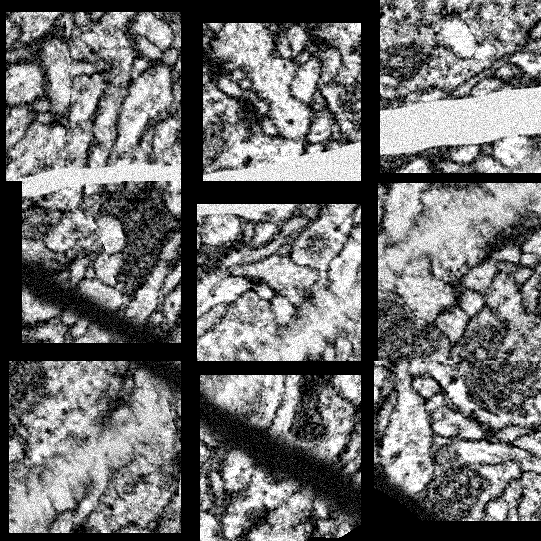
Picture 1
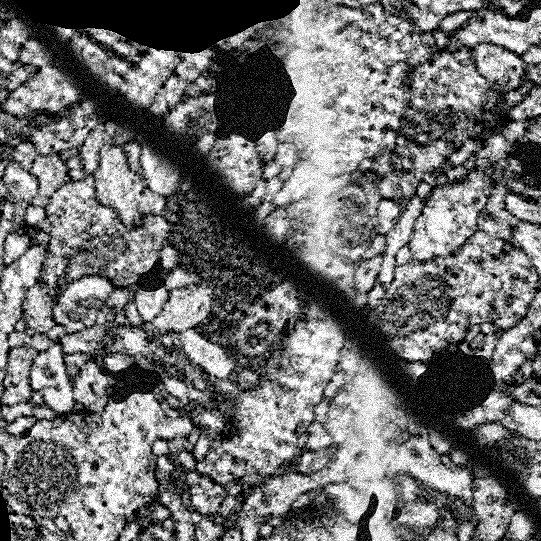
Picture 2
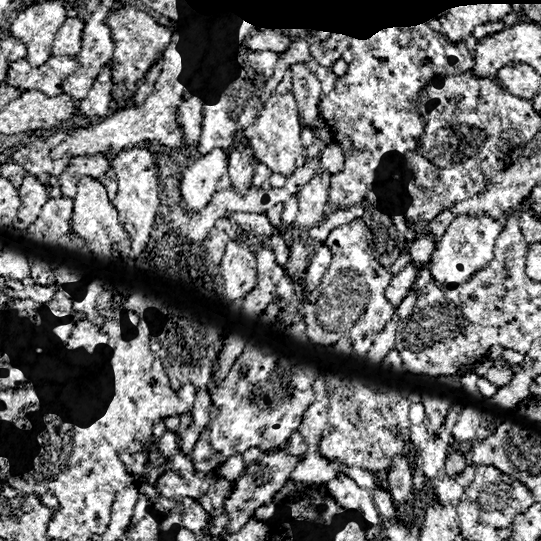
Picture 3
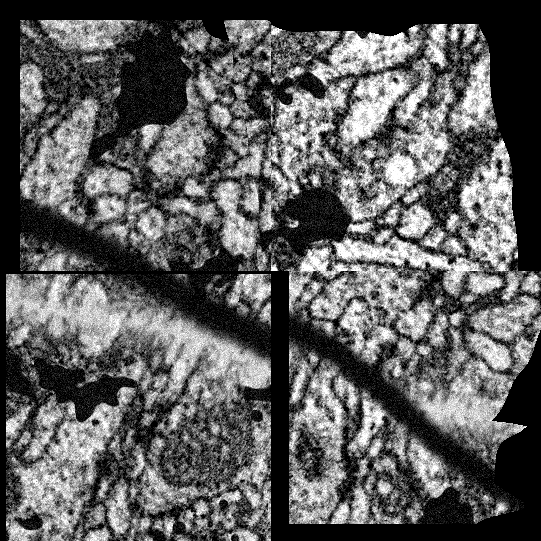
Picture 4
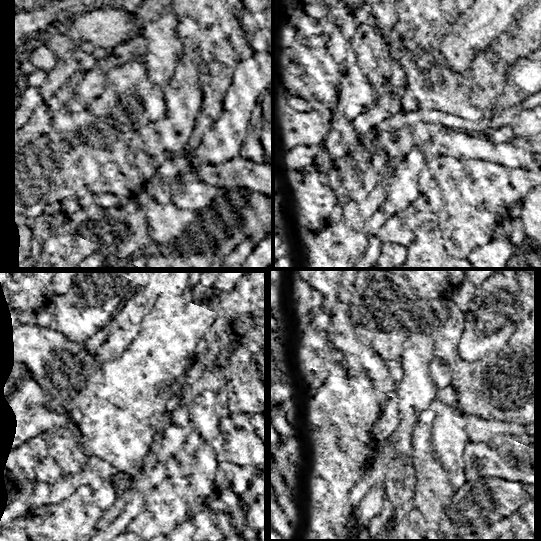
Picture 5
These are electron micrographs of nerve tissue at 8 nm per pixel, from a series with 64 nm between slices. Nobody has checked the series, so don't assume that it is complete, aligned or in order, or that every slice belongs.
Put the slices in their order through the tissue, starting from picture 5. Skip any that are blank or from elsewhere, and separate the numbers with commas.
5, 4, 1, 3, 2

